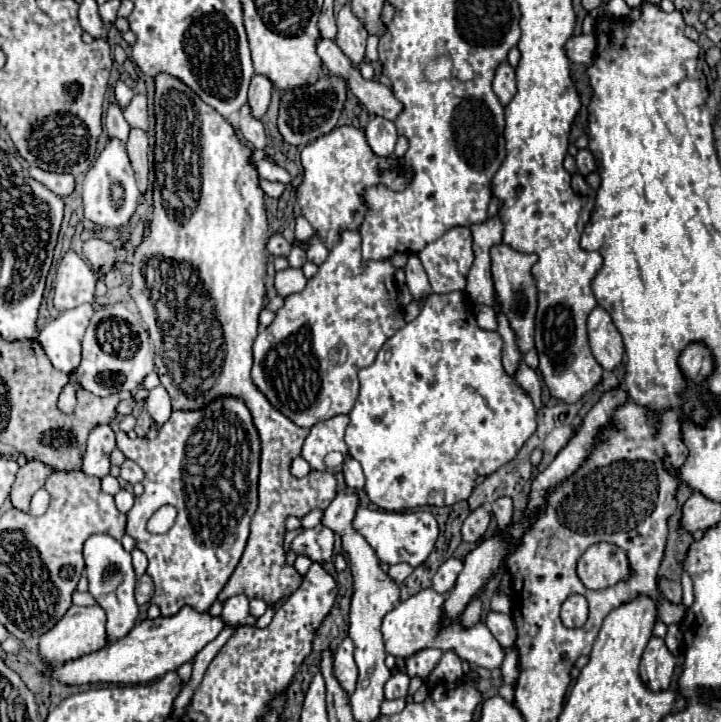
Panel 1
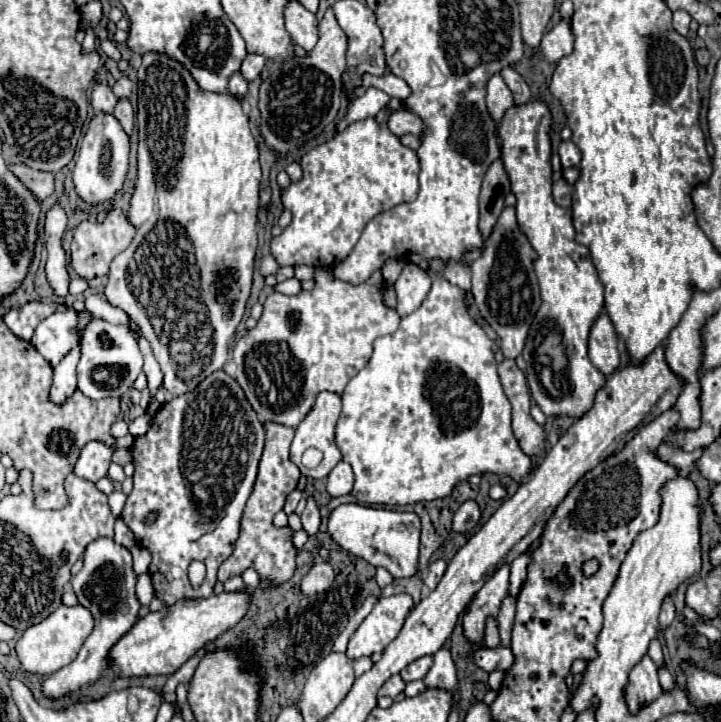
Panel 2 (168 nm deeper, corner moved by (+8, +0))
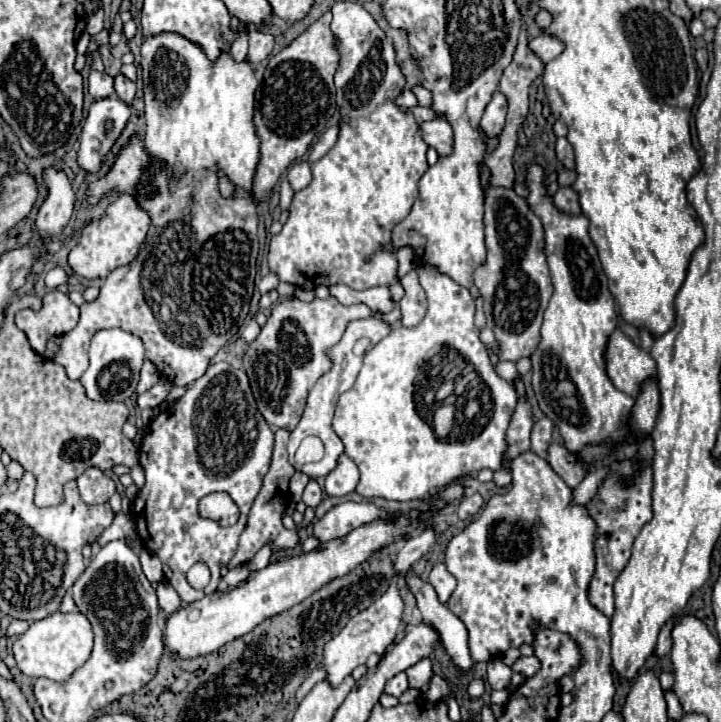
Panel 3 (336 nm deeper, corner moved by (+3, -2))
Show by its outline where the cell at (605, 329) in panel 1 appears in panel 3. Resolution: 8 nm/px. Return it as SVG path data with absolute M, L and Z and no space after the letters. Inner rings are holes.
M617 327L605 349L605 371L619 391L635 397L641 381L653 377L657 369L653 357L633 345L633 341L627 339Z

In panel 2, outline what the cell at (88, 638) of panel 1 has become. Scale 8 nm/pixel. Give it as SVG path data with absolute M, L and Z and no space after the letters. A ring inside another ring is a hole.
M60 605L50 617L28 627L24 635L16 641L16 653L18 653L20 665L26 671L36 675L50 675L60 667L66 667L70 661L76 659L76 653L80 651L84 639L92 633L92 627L94 627L94 621L88 609L84 609L82 605L76 605L76 607Z

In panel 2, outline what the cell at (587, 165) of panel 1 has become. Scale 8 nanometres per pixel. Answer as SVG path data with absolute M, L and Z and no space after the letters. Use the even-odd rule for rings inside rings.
M562 141L558 155L560 155L562 167L576 167L580 163L580 151L576 149L576 145L572 141Z

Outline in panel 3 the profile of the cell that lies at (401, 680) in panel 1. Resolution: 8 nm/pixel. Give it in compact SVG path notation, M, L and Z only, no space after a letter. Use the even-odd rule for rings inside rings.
M399 673L399 675L395 675L393 679L387 681L387 685L385 685L385 693L387 693L387 695L393 695L393 697L399 697L407 687L409 687L409 683L407 683L407 675L405 675L405 673Z

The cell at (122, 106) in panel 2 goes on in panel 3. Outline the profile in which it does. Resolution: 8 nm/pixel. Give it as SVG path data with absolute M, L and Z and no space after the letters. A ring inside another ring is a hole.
M117 75L115 77L115 93L117 97L123 101L123 103L133 103L133 97L135 97L135 83L125 79L123 75Z

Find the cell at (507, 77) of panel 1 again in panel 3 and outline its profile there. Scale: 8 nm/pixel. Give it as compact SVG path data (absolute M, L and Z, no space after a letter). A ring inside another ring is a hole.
M495 91L491 103L485 107L485 113L483 113L483 119L481 119L481 129L487 137L495 137L503 131L507 109L509 109L509 103L507 103L505 95Z

